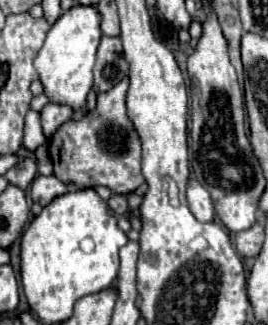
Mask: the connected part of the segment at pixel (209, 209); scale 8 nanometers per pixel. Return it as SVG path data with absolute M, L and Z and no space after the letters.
M191 179L187 185L187 201L189 201L189 209L191 213L199 219L199 221L213 221L215 213L213 213L213 203L209 193L205 191L205 187L201 187L201 183L197 179Z

